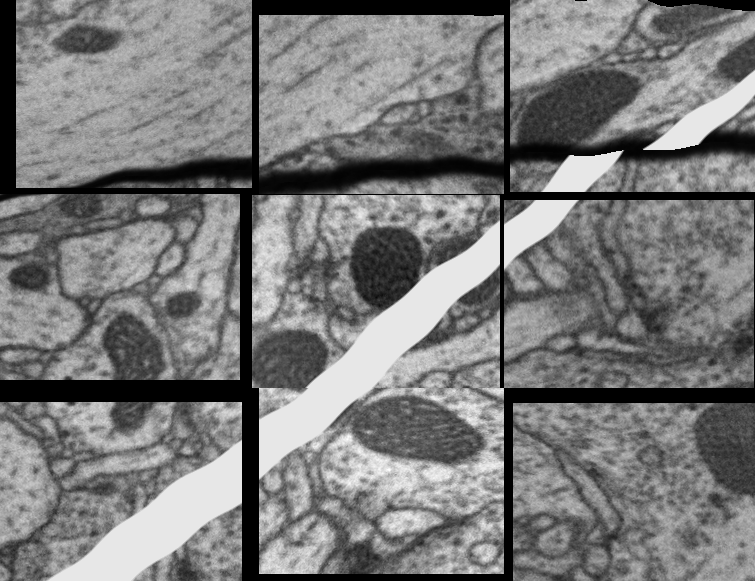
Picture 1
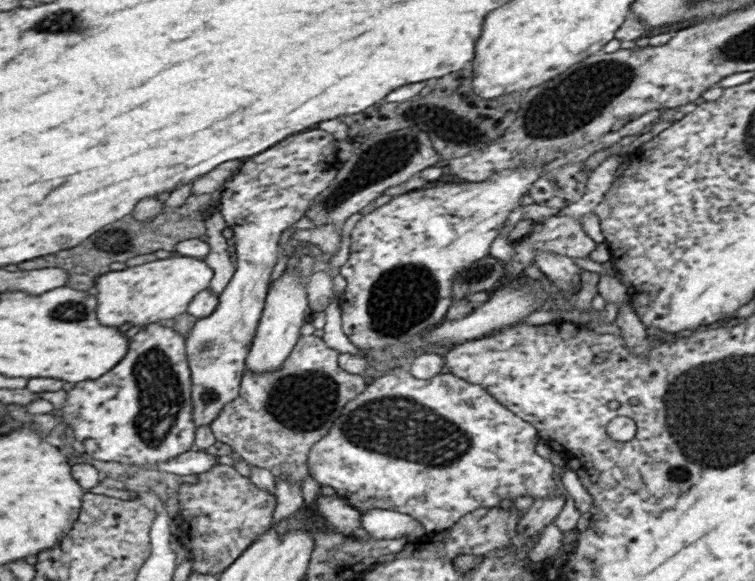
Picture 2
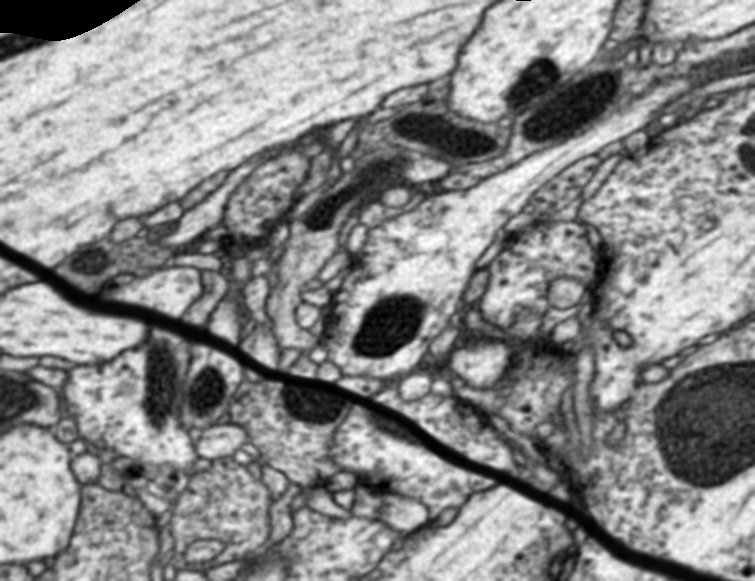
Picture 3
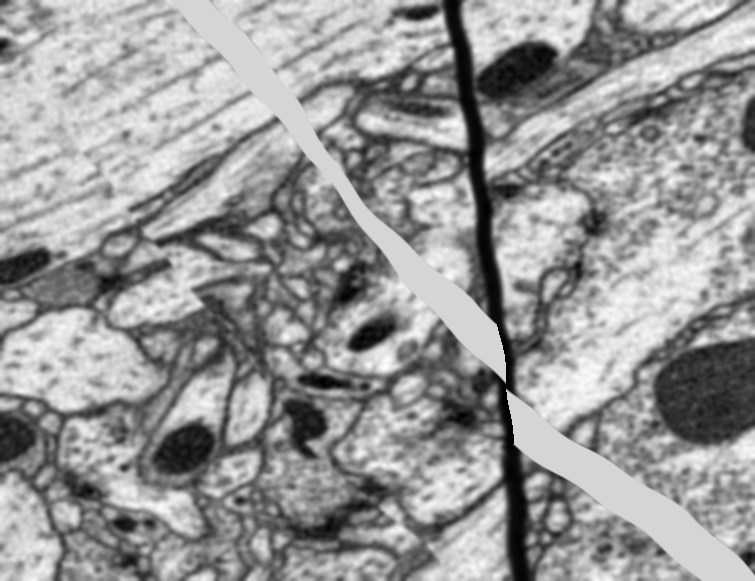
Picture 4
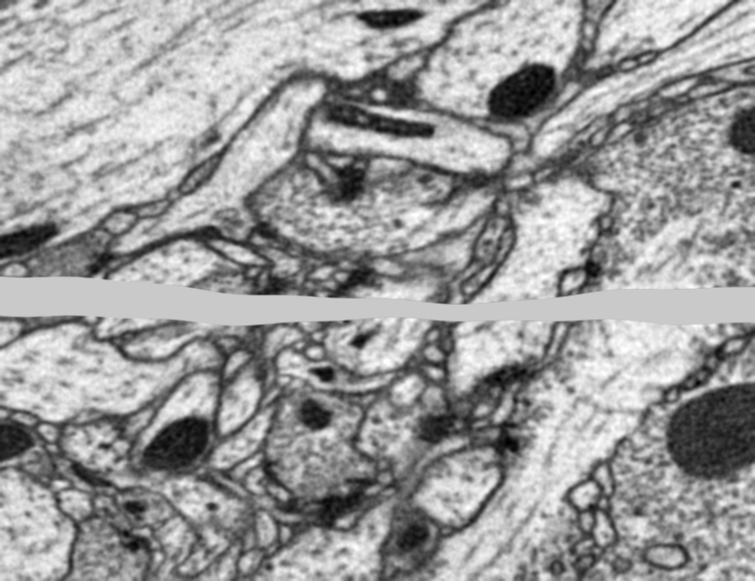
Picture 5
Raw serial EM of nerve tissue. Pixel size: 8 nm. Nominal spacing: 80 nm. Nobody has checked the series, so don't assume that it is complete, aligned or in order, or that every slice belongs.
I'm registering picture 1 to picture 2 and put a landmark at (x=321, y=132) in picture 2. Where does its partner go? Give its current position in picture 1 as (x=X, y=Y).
(x=315, y=156)

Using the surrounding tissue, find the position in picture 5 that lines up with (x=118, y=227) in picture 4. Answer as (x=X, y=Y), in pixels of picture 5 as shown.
(x=126, y=202)

